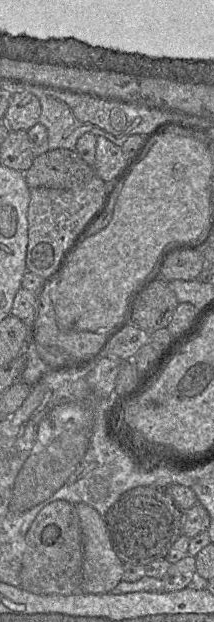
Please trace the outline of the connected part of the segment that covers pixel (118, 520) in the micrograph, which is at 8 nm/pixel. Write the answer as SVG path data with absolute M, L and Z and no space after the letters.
M138 486L123 493L105 514L112 547L123 563L145 566L155 560L165 559L175 541L182 535L185 511L169 494L168 487Z

